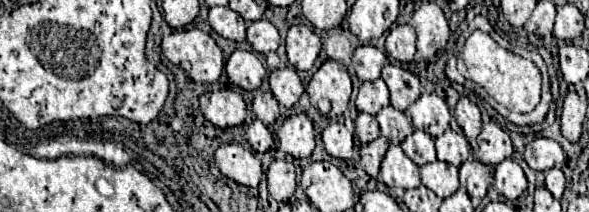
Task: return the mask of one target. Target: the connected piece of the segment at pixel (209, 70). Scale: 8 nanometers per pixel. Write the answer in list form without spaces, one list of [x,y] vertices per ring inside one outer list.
[[[201,29],[173,31],[173,33],[169,33],[169,35],[163,37],[161,49],[163,49],[163,55],[171,63],[179,65],[187,73],[187,77],[191,77],[195,83],[215,83],[221,77],[221,71],[225,67],[219,45],[215,43],[215,39],[209,33],[205,33]]]

